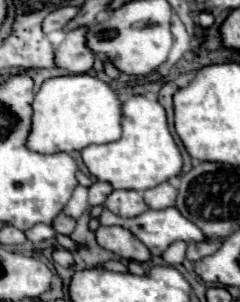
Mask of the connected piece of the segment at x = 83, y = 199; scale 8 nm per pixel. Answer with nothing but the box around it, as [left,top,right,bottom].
[64,186,88,218]

